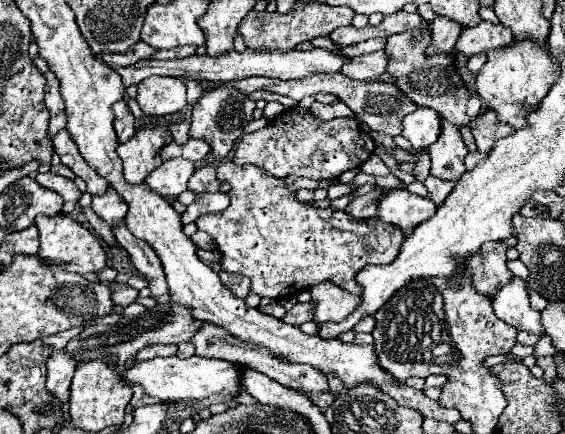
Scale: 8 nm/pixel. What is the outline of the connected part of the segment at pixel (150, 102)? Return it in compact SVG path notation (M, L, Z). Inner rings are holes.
M147 77L137 89L137 103L147 115L169 115L187 105L185 85L177 77Z

